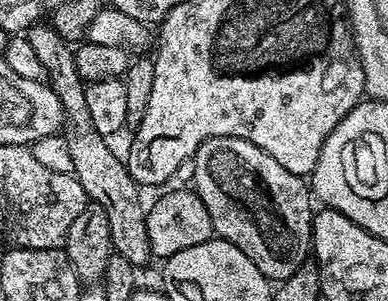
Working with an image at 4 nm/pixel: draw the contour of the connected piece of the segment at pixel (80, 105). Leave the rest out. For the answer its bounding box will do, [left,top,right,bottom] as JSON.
[27,22,153,266]

